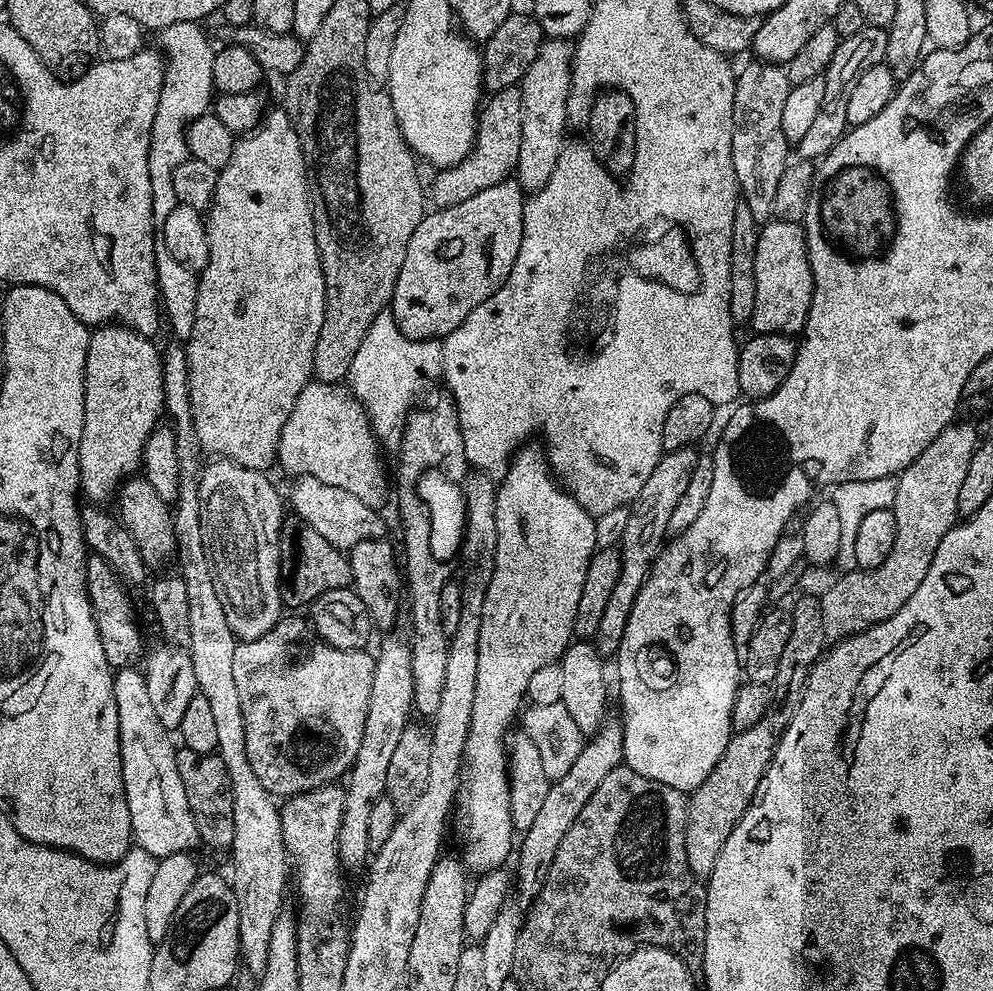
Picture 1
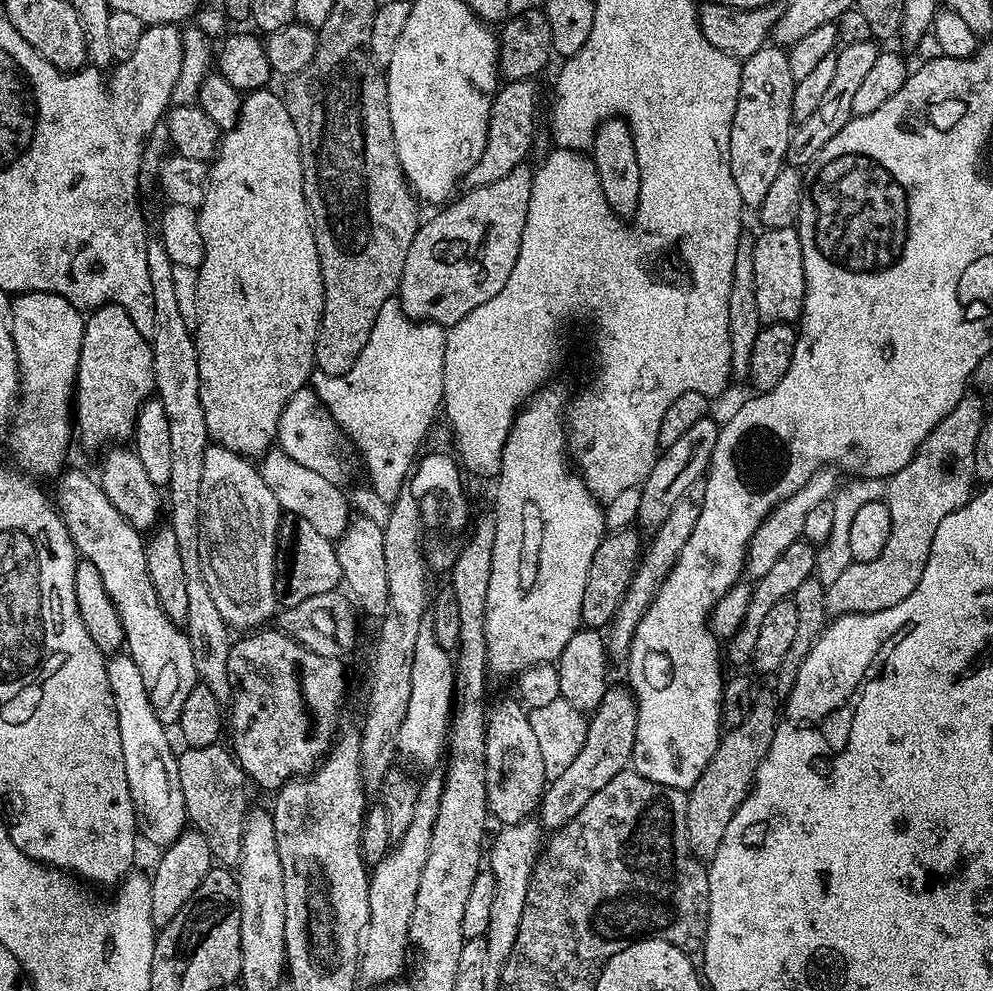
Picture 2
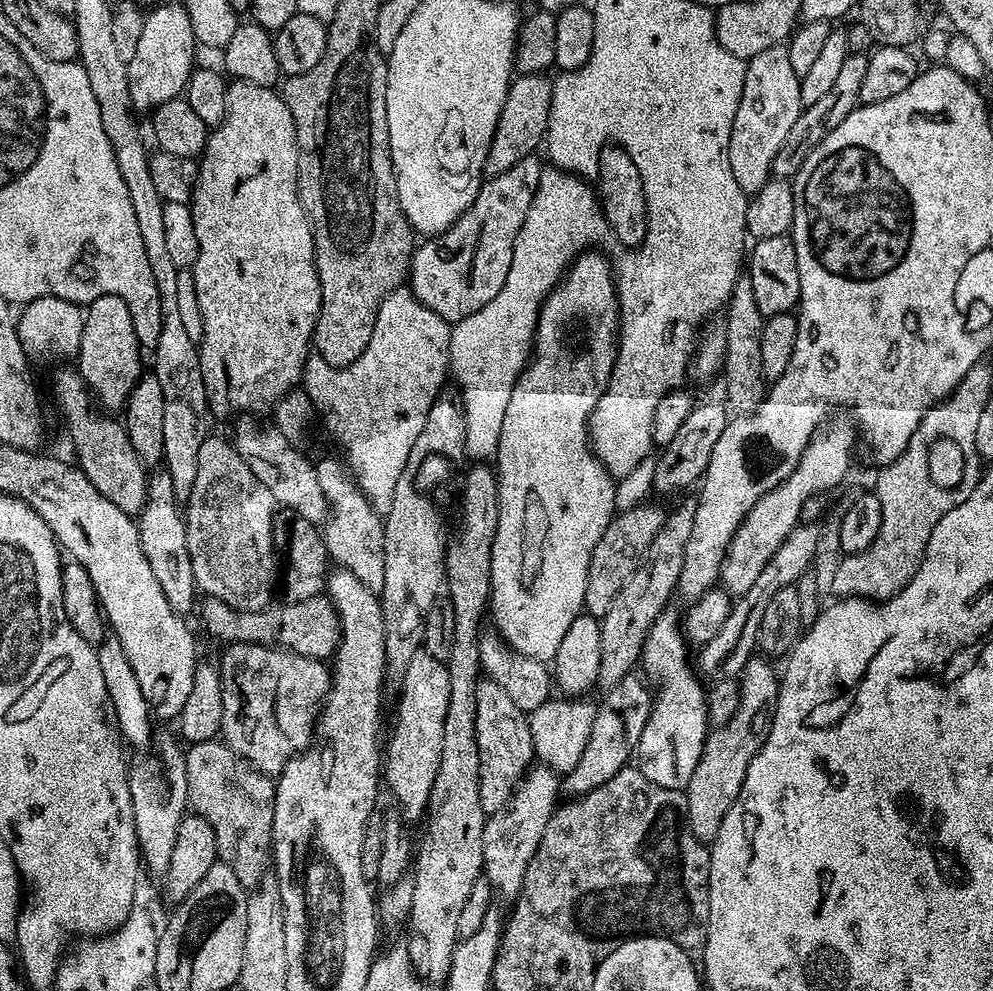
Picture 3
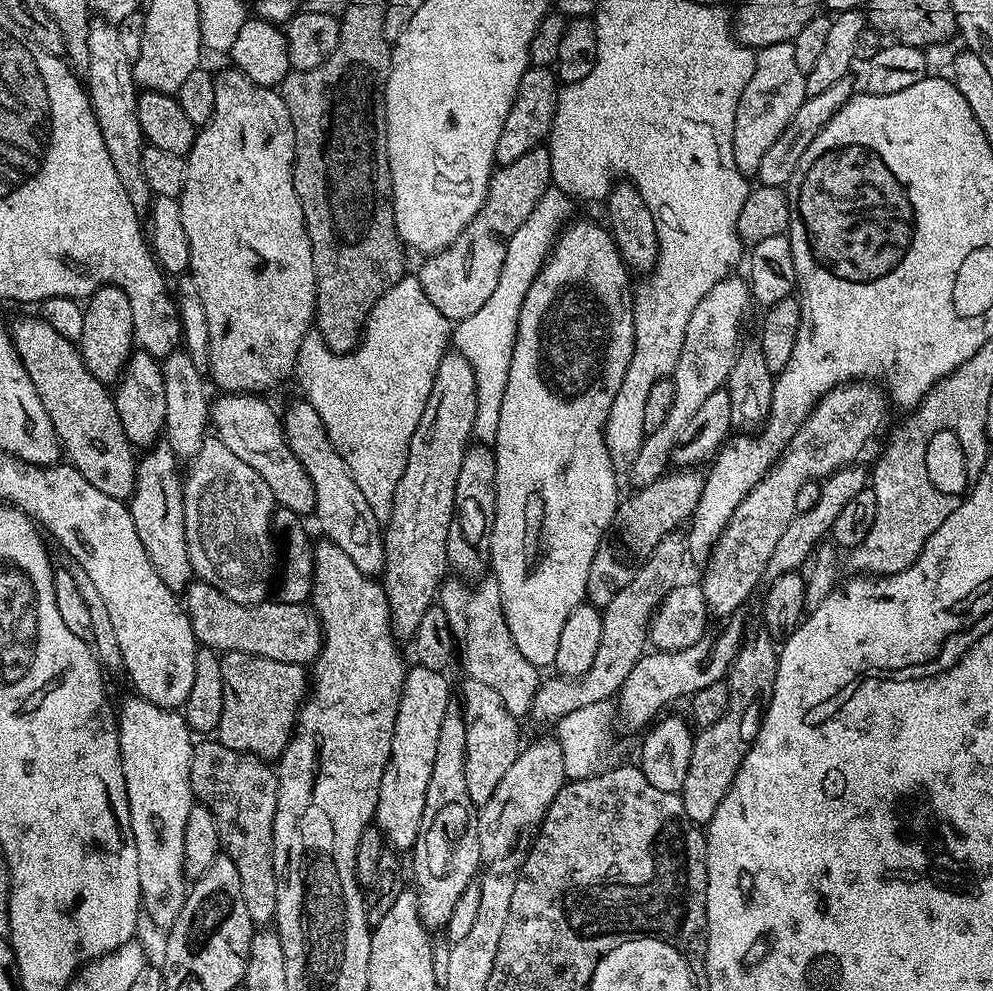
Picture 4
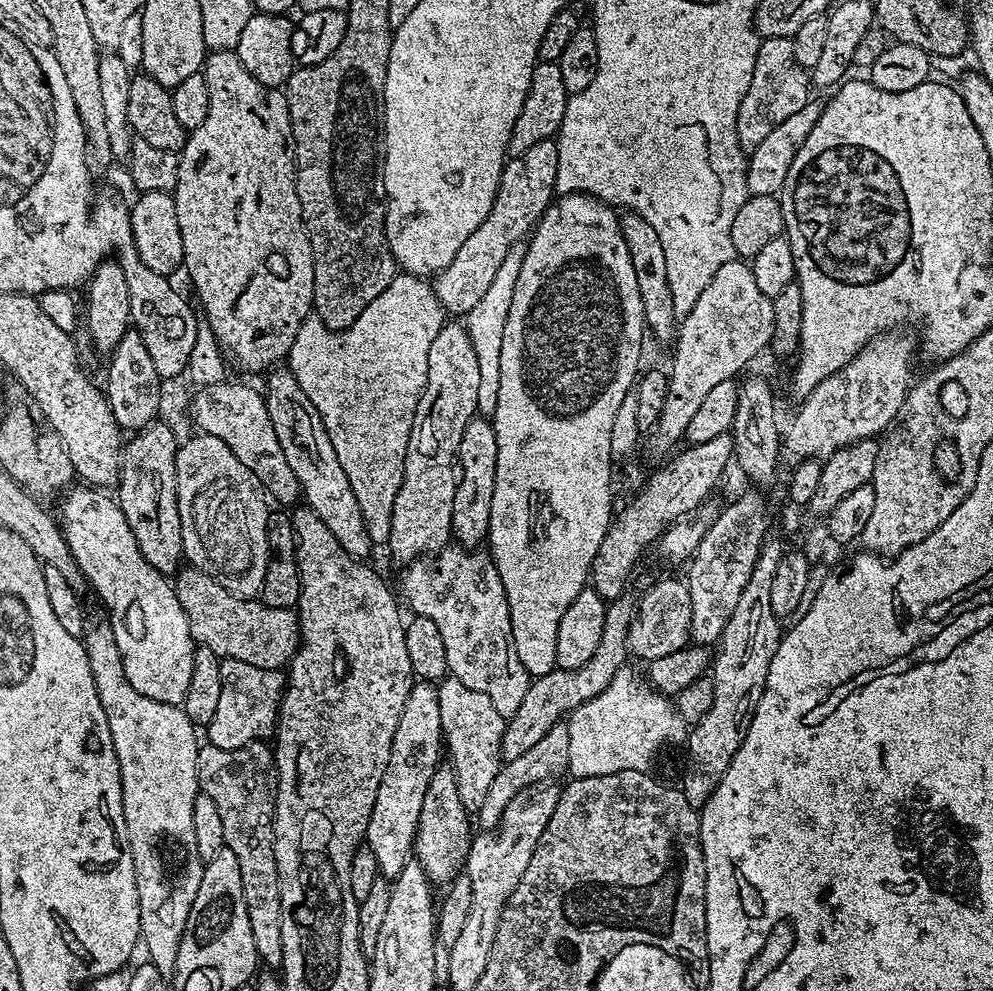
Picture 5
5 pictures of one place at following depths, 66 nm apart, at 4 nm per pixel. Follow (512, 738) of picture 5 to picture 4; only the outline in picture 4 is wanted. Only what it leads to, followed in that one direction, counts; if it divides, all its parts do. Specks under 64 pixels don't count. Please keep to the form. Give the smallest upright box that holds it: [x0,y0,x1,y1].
[530,531,688,724]

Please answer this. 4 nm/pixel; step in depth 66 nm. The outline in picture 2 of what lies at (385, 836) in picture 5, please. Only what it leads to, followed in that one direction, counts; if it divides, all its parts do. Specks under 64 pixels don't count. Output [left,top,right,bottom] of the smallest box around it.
[396,614,456,770]

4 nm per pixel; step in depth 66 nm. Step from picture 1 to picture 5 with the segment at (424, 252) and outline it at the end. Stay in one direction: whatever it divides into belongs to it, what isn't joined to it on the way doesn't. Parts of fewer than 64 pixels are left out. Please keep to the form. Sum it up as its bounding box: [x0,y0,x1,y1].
[431,139,558,314]

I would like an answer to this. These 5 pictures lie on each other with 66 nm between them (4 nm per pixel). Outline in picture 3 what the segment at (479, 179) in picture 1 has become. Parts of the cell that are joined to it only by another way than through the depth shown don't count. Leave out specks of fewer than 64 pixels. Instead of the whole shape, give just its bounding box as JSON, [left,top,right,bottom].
[483,72,552,176]

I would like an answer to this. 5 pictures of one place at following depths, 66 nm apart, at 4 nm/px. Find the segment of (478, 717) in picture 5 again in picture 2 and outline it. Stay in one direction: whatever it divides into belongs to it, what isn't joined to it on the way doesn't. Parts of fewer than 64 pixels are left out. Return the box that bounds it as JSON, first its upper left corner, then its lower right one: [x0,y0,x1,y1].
[486,699,549,825]

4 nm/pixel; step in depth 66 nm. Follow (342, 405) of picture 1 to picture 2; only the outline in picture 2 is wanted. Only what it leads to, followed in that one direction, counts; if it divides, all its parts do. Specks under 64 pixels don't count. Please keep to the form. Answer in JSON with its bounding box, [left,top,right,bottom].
[276,386,349,482]

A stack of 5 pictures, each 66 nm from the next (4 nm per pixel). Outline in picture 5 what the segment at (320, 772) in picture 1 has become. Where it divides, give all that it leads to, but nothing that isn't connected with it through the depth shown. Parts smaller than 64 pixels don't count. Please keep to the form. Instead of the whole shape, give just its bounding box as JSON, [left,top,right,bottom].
[206,659,286,750]

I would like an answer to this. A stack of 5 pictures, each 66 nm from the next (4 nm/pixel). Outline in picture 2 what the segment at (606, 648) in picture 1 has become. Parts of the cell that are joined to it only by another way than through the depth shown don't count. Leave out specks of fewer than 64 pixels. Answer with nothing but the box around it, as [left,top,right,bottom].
[636,418,719,533]

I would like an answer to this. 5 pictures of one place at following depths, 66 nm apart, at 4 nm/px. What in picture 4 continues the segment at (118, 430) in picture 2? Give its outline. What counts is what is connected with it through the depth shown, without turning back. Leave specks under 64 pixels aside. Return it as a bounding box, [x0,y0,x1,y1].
[78,284,136,386]

